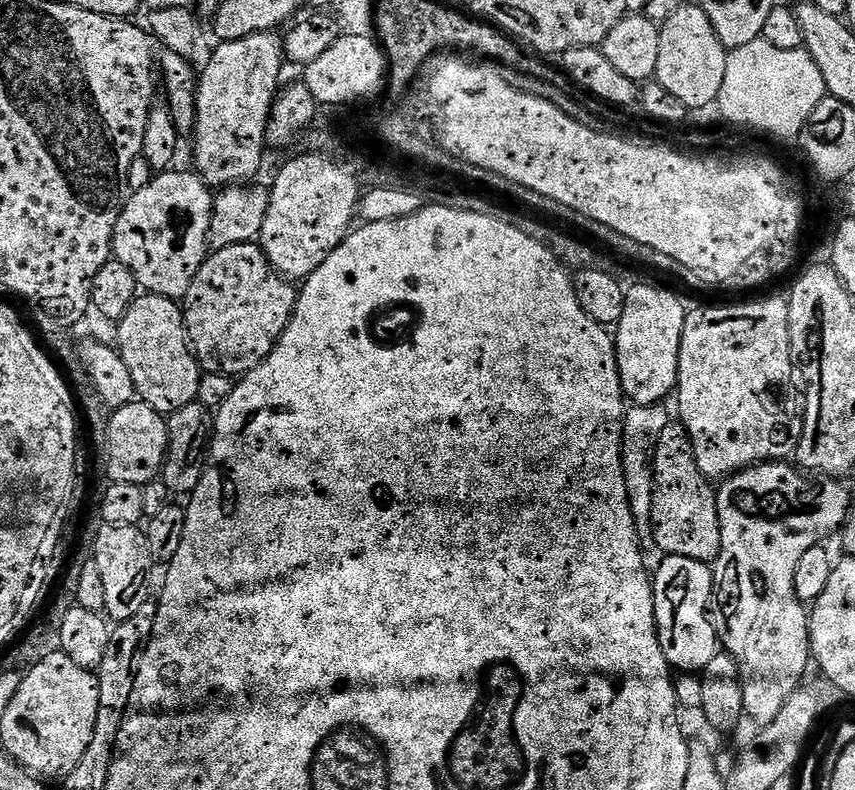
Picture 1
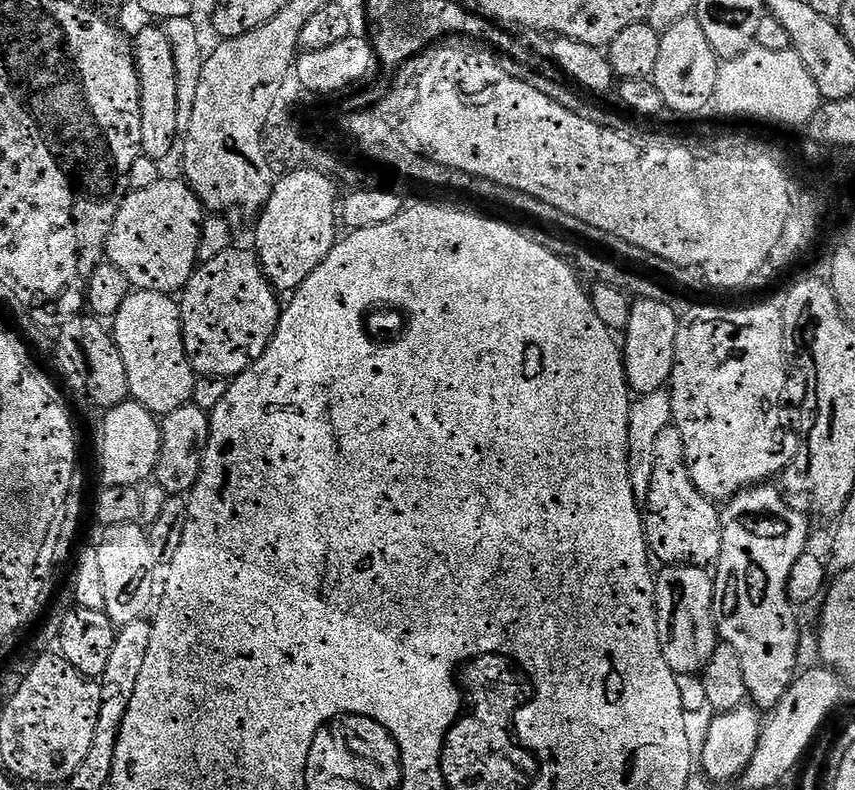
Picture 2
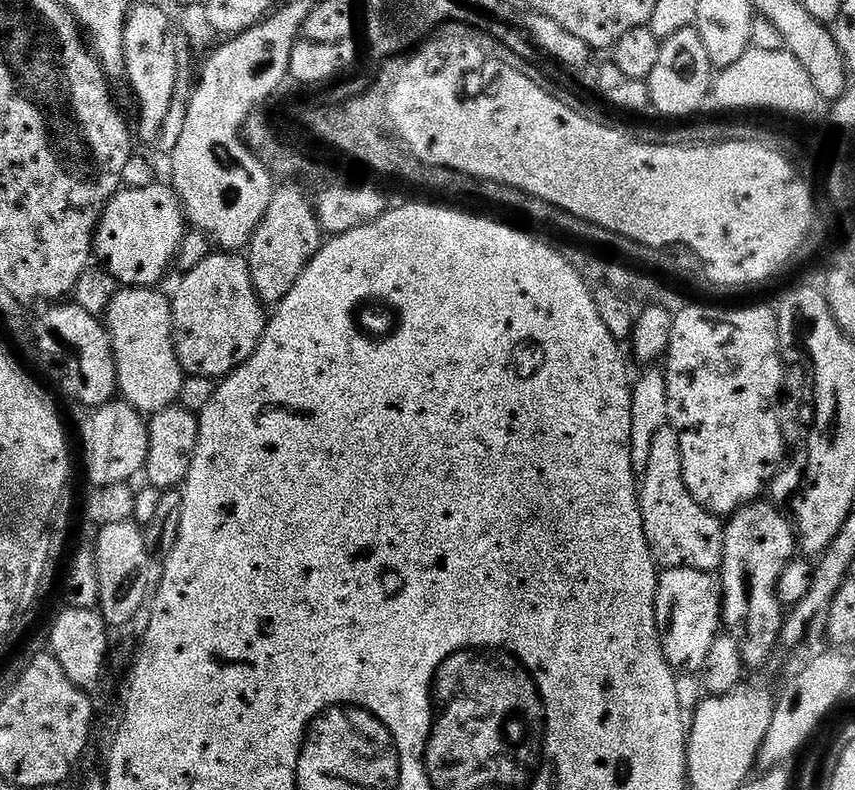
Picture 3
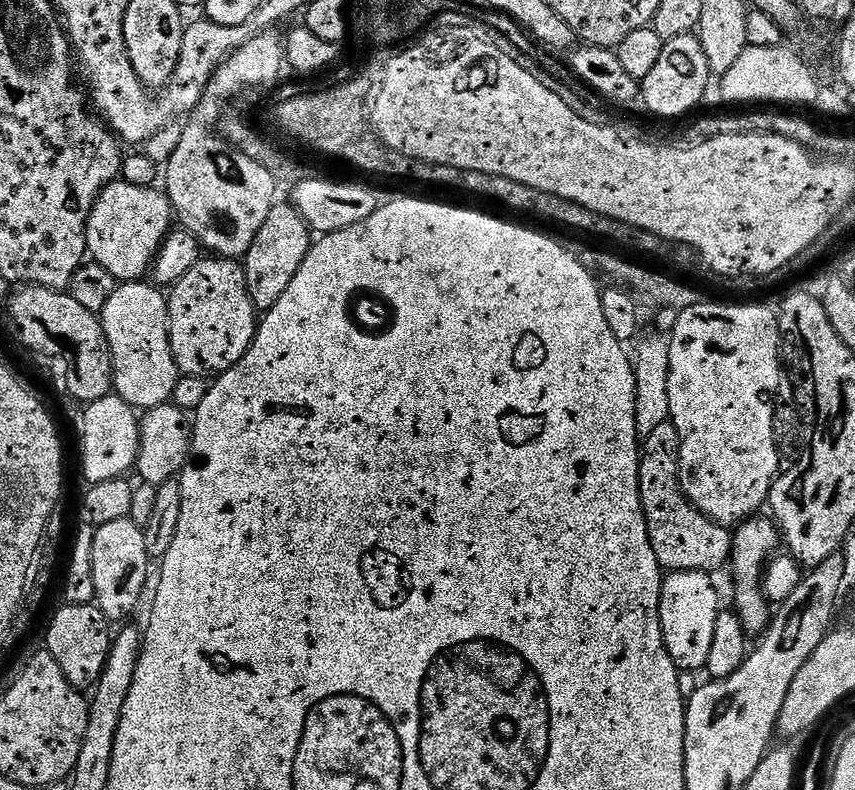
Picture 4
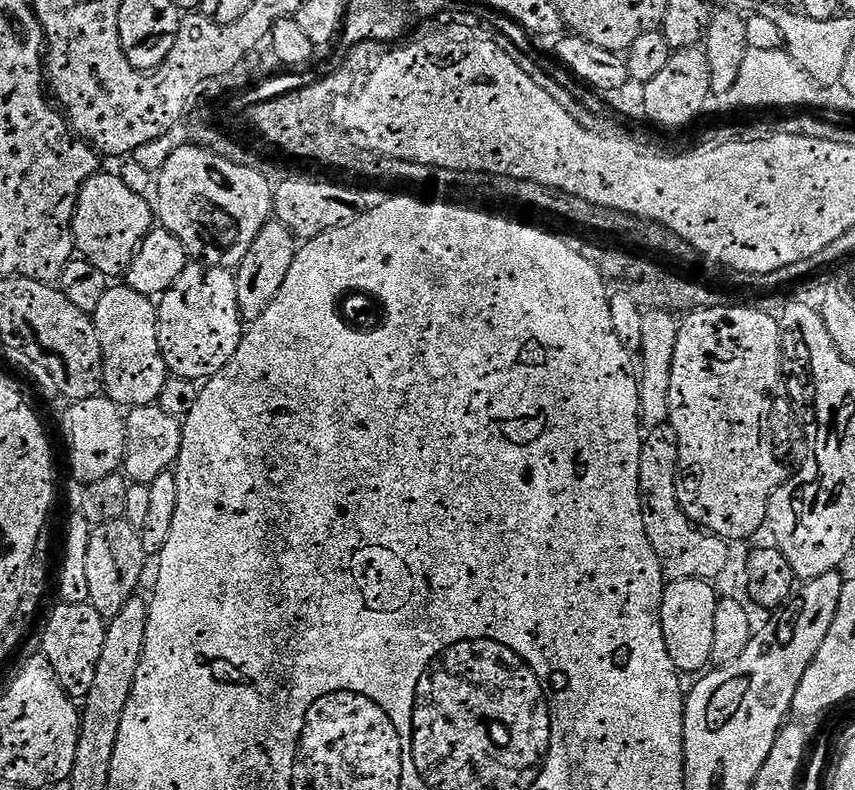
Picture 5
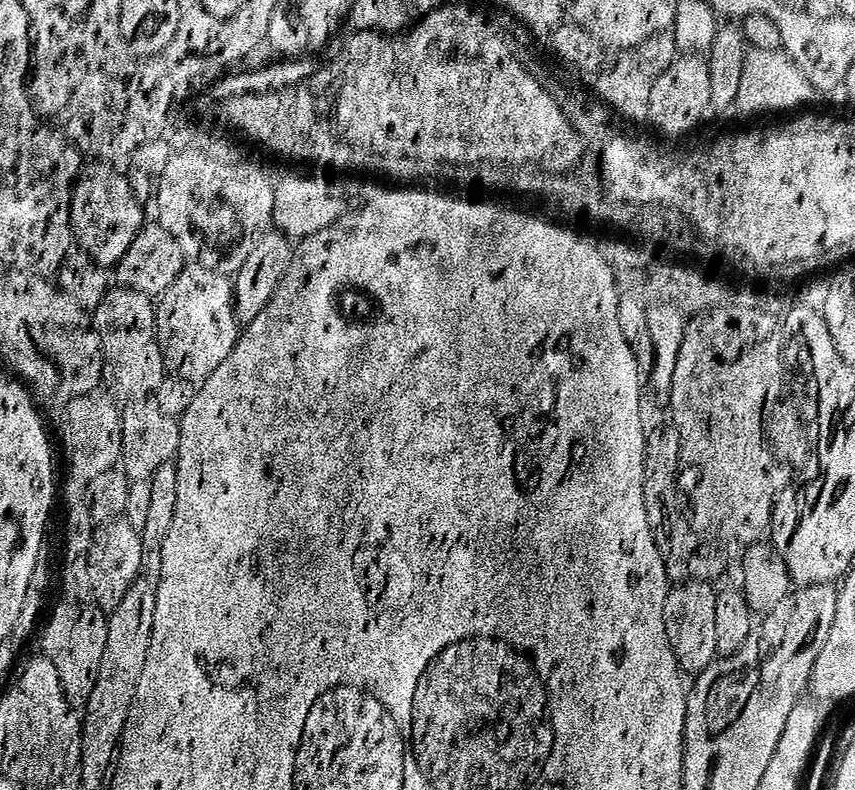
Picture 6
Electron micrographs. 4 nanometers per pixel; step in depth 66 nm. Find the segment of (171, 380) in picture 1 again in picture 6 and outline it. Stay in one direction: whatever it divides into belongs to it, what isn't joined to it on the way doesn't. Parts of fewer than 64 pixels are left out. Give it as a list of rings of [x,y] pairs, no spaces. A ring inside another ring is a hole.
[[[120,286],[116,289],[109,291],[108,295],[104,297],[104,301],[98,305],[94,310],[94,327],[100,336],[100,350],[104,353],[104,363],[106,365],[107,371],[110,373],[110,380],[116,383],[116,388],[124,396],[129,396],[129,401],[132,402],[144,402],[149,398],[155,397],[155,394],[161,386],[164,385],[166,379],[166,369],[164,367],[164,356],[160,353],[160,341],[156,339],[156,304],[153,303],[151,299],[147,296],[143,296],[140,292],[133,292],[131,287]]]

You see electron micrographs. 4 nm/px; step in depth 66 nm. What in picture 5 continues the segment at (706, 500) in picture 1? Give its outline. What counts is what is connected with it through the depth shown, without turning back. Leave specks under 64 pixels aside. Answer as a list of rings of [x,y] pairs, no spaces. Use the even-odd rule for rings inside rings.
[[[671,423],[661,424],[659,428],[653,428],[644,436],[644,449],[640,459],[640,495],[644,497],[644,521],[650,542],[658,554],[661,566],[664,567],[664,575],[669,581],[673,580],[707,580],[715,581],[715,576],[720,576],[728,568],[729,541],[720,536],[713,536],[705,532],[703,528],[692,523],[692,519],[684,513],[684,507],[680,505],[681,485],[678,483],[680,471],[680,443],[678,434],[672,428]]]

